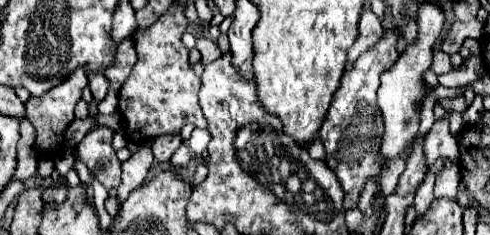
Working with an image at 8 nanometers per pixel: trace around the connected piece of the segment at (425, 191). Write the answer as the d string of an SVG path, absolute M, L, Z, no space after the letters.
M437 159L437 161L429 167L425 180L417 190L414 199L413 207L416 211L416 218L422 217L425 214L431 201L435 198L433 194L435 178L437 171L441 171L443 167L445 167L445 159Z

